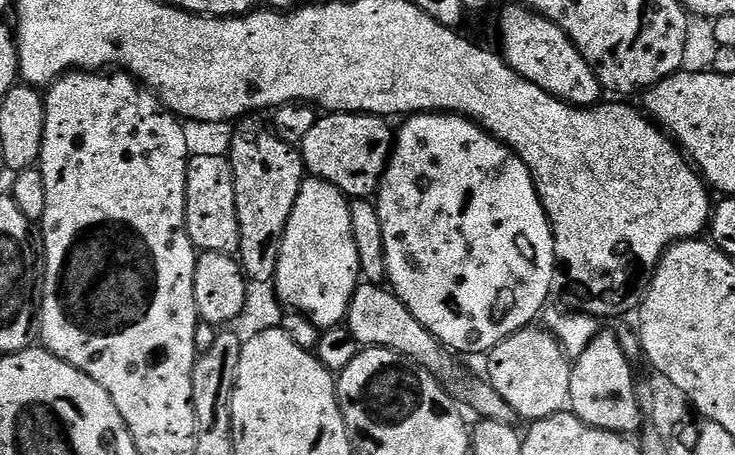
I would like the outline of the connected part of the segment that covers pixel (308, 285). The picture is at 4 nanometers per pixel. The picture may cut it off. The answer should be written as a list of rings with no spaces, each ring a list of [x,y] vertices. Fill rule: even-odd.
[[[308,178],[298,190],[290,222],[286,222],[274,281],[277,298],[285,309],[299,312],[319,330],[347,321],[348,307],[362,283],[351,209],[349,197],[330,182]]]

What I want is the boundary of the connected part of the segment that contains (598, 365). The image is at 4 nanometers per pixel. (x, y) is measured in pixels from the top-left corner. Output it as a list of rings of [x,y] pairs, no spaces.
[[[601,331],[597,334],[581,356],[575,357],[570,378],[570,408],[582,422],[592,428],[601,428],[607,432],[632,434],[642,424],[642,409],[636,400],[637,377],[632,377],[633,361],[623,352],[619,339],[610,333]]]

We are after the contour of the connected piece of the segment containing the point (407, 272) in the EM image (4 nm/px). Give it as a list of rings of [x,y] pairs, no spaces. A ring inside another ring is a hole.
[[[421,112],[413,114],[403,121],[404,124],[394,136],[394,147],[388,158],[388,168],[380,180],[380,187],[374,197],[378,218],[382,222],[382,242],[386,246],[387,283],[391,291],[399,296],[404,305],[453,353],[469,352],[476,356],[487,354],[497,348],[506,338],[520,332],[533,323],[540,311],[545,311],[544,303],[552,292],[552,283],[558,280],[556,247],[552,224],[548,221],[548,212],[540,201],[536,183],[532,181],[530,170],[507,144],[485,132],[483,127],[473,124],[462,116],[447,112]]]

